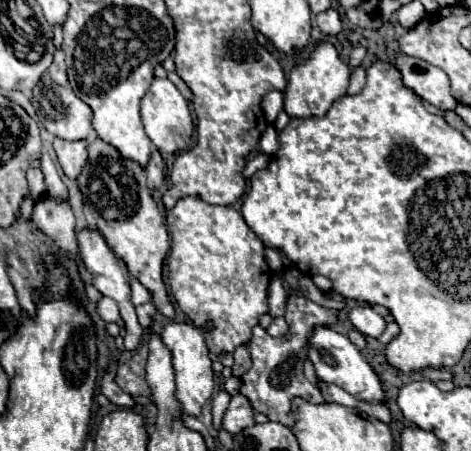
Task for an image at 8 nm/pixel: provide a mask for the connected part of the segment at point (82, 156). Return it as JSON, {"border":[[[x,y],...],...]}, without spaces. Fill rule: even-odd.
{"border":[[[62,138],[54,140],[54,150],[58,156],[58,162],[68,178],[78,178],[82,166],[88,162],[88,142],[76,140],[68,142]]]}

